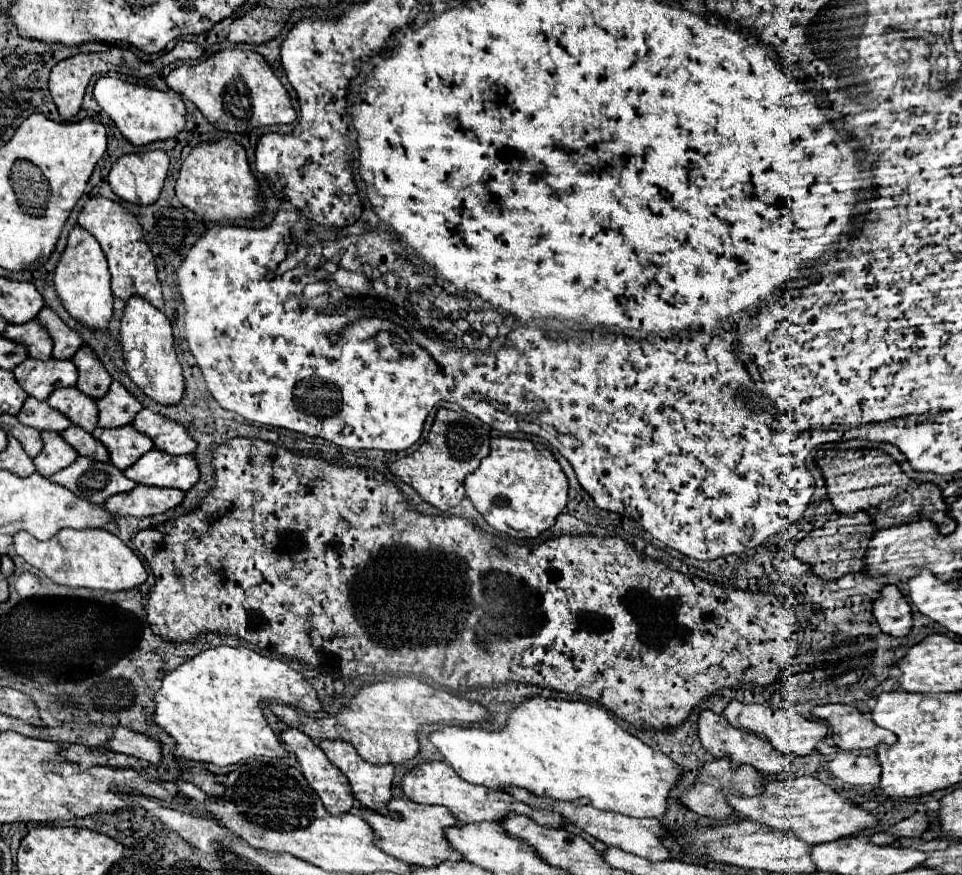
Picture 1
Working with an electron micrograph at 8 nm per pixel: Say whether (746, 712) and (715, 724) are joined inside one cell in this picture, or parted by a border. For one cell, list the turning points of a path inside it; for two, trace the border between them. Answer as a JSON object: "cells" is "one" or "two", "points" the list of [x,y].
{"cells":"two","points":[[723,714],[728,723],[732,724],[732,727],[754,733],[754,735],[771,743],[774,749],[788,756]]}

